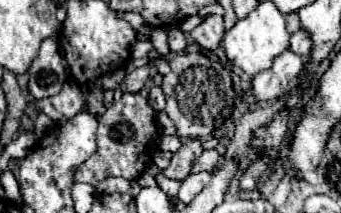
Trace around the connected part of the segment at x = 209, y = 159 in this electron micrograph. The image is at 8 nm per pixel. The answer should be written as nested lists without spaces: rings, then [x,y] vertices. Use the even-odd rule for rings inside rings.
[[[204,150],[202,156],[194,162],[192,172],[204,172],[204,170],[212,172],[218,166],[218,162],[220,162],[220,156],[218,156],[216,150]]]

